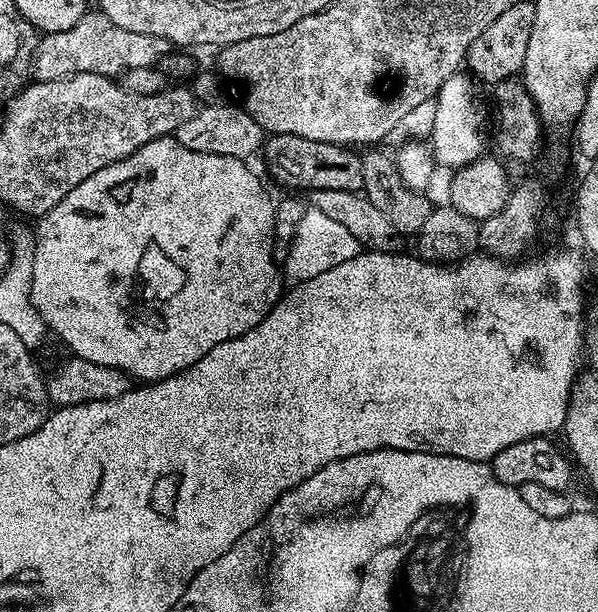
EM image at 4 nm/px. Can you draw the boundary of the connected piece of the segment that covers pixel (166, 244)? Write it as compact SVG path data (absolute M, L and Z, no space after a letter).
M175 137L156 139L139 149L135 149L135 153L131 153L111 165L107 165L107 169L99 169L99 173L91 173L91 177L87 177L87 181L75 185L75 189L71 189L71 193L67 193L67 197L63 197L63 201L59 201L59 205L55 205L46 215L42 215L36 220L37 227L35 226L35 238L33 240L33 268L31 269L31 301L35 305L35 309L39 309L39 317L43 317L46 328L52 334L54 331L69 346L70 352L68 354L70 356L77 356L82 358L83 361L94 362L95 365L110 366L111 369L124 371L130 380L133 381L157 383L161 379L171 377L175 373L179 373L183 369L195 365L195 361L199 361L204 355L211 353L211 349L215 349L215 345L223 345L223 341L231 341L235 337L239 337L243 333L247 333L251 329L258 327L263 321L263 317L267 317L269 310L281 298L283 294L283 286L281 287L283 279L279 274L278 264L273 262L273 208L275 206L275 199L272 199L265 192L264 185L257 180L256 173L248 167L249 165L244 159L223 157L219 153L195 153L183 146Z

